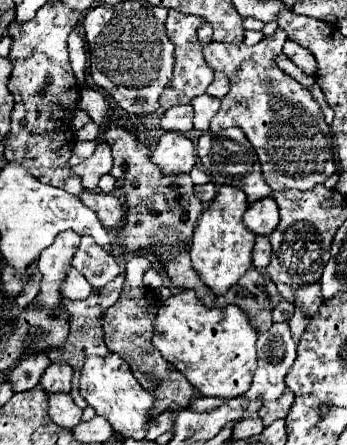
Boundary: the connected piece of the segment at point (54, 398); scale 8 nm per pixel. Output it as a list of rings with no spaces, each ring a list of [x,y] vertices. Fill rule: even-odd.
[[[49,394],[49,416],[61,428],[75,428],[81,422],[83,410],[75,406],[69,394]]]

